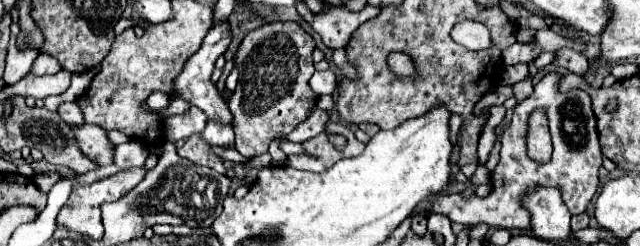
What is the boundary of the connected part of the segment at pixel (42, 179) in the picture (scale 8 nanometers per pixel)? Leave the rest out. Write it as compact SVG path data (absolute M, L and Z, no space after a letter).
M44 173L44 175L36 175L36 181L38 181L38 187L44 191L44 193L48 193L50 191L50 187L56 183L56 181L60 181L62 177L58 175L58 173Z

